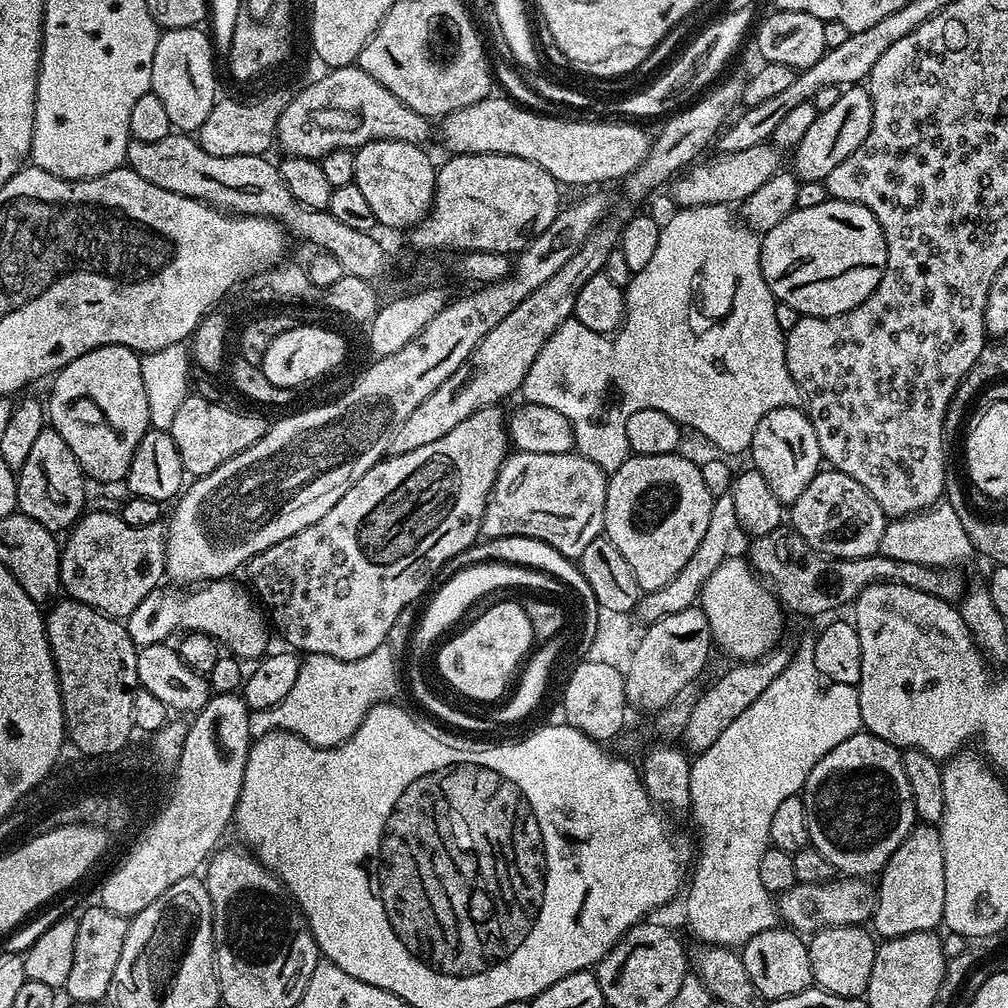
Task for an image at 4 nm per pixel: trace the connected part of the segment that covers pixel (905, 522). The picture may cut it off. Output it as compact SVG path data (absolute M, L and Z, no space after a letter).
M941 502L914 516L889 519L880 539L879 555L894 558L898 562L918 562L931 568L950 568L963 565L963 560L973 558L974 551L954 510L948 503Z

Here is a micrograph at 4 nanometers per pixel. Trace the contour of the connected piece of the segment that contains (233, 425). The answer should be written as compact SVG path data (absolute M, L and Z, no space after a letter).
M190 394L182 402L182 406L178 406L178 414L174 414L170 431L174 438L174 446L178 446L184 471L189 477L210 474L218 466L222 466L222 462L242 454L242 450L254 446L258 438L268 433L269 421L264 421L252 412L235 412L225 404Z

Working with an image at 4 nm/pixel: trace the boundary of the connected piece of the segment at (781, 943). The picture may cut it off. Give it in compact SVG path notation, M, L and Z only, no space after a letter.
M777 926L754 934L754 938L746 941L738 953L750 976L750 982L756 987L757 995L765 1001L786 998L813 987L810 954L805 937L787 926Z

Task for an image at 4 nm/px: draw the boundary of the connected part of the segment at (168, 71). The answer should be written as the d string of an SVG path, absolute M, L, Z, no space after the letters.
M200 26L161 31L158 46L154 46L151 92L161 100L177 133L199 133L202 122L206 122L210 110L216 105L216 64L212 56L214 45L209 33Z

